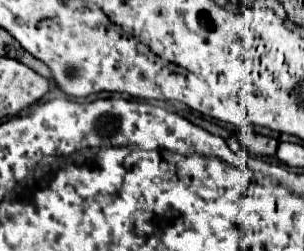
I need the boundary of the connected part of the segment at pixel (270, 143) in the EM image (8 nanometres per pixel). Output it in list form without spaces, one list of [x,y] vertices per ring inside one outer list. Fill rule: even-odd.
[[[241,131],[239,133],[239,141],[255,157],[273,157],[277,153],[277,147],[279,147],[277,139],[265,137],[265,135],[257,135],[253,131]]]

